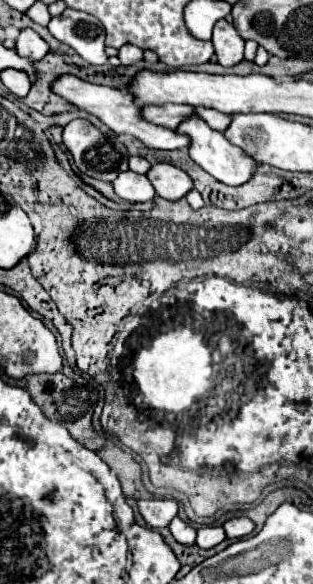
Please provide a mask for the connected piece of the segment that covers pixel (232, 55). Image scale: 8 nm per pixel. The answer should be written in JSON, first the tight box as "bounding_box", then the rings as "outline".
{"bounding_box":[212,19,244,67],"outline":[[[220,19],[214,25],[212,43],[214,43],[214,49],[216,49],[218,63],[222,67],[236,65],[244,59],[244,39],[238,35],[238,31],[234,29],[232,23]]]}

